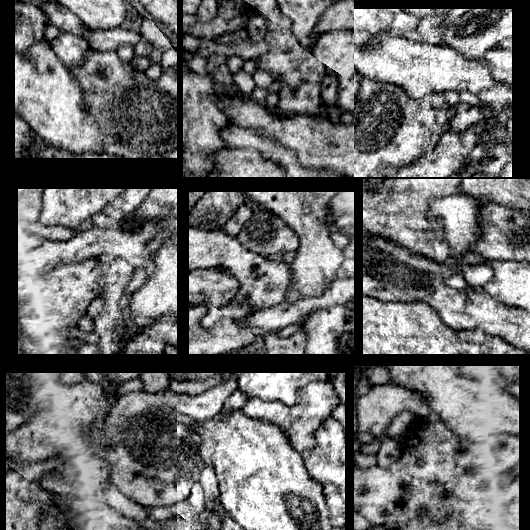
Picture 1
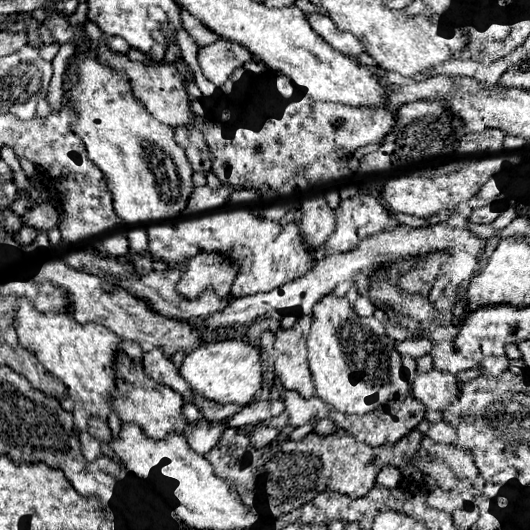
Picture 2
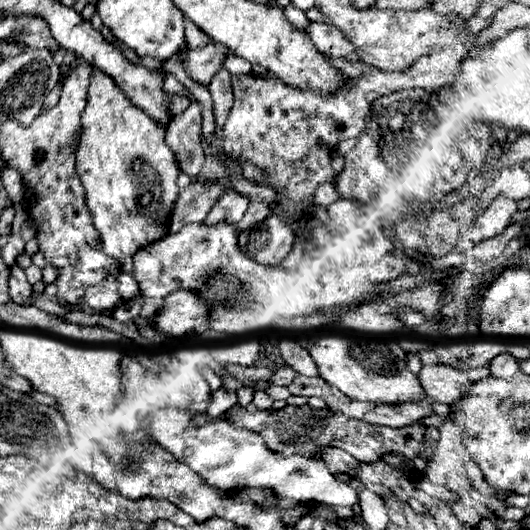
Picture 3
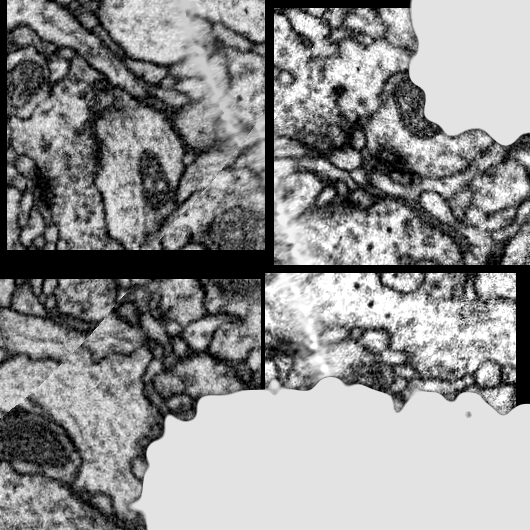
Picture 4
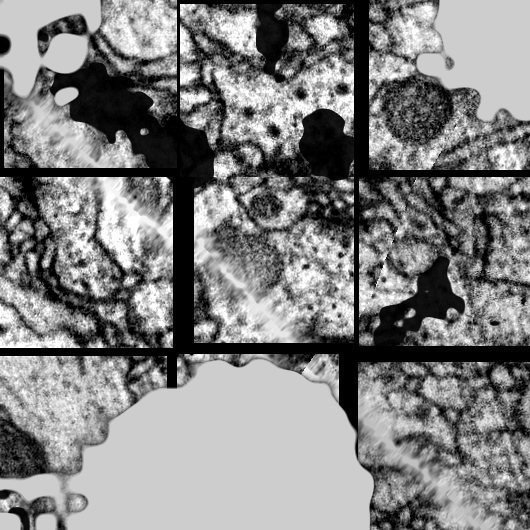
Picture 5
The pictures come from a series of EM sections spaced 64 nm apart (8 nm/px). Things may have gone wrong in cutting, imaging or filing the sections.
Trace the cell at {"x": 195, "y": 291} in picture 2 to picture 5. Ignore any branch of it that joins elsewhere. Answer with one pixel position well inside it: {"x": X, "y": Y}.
{"x": 157, "y": 307}

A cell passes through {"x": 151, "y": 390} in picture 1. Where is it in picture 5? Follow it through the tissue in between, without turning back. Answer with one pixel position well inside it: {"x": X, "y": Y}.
{"x": 500, "y": 376}

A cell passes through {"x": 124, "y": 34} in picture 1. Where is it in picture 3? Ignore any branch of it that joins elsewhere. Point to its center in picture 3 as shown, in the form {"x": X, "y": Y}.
{"x": 283, "y": 377}

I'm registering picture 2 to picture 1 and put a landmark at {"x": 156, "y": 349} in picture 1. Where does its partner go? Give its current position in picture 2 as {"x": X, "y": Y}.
{"x": 491, "y": 340}

